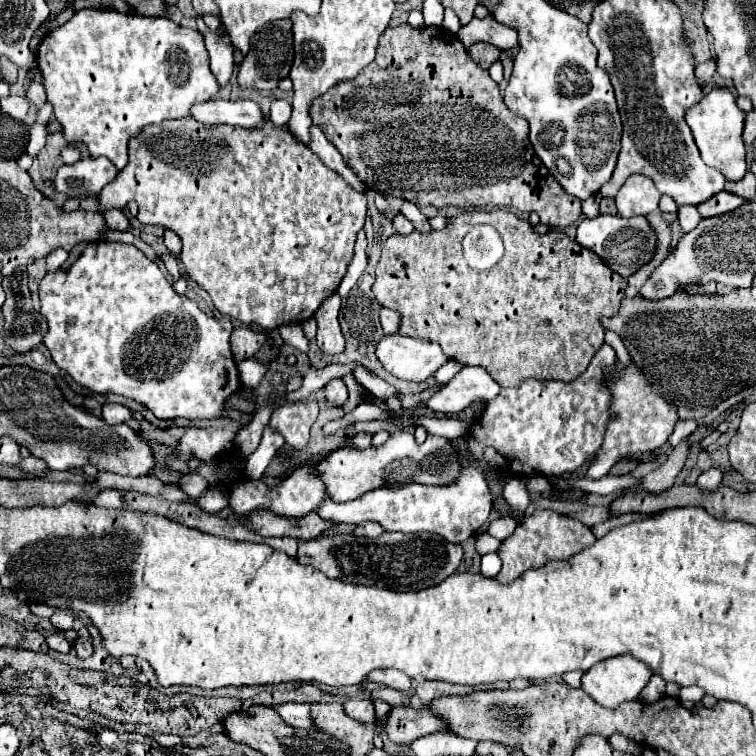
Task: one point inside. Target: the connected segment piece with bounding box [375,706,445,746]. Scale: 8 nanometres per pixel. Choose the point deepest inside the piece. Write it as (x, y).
(403, 725)

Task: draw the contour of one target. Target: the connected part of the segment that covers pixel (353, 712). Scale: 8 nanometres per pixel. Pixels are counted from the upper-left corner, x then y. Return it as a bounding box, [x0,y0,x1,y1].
[343,700,375,724]

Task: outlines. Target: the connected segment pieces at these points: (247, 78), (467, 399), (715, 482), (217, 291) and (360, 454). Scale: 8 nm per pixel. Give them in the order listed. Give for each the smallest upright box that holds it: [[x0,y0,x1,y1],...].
[[237,20,293,90],[427,366,499,416],[696,468,723,492],[99,116,367,330],[315,432,457,502]]

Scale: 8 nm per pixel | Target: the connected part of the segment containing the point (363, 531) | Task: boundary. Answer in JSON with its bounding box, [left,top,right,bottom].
[355,522,383,538]

